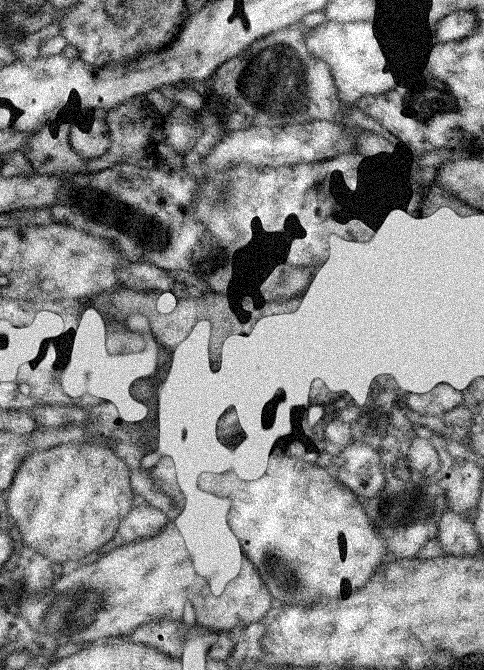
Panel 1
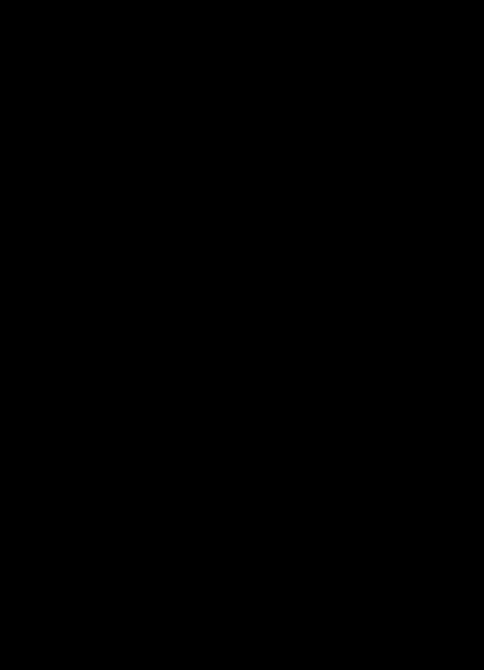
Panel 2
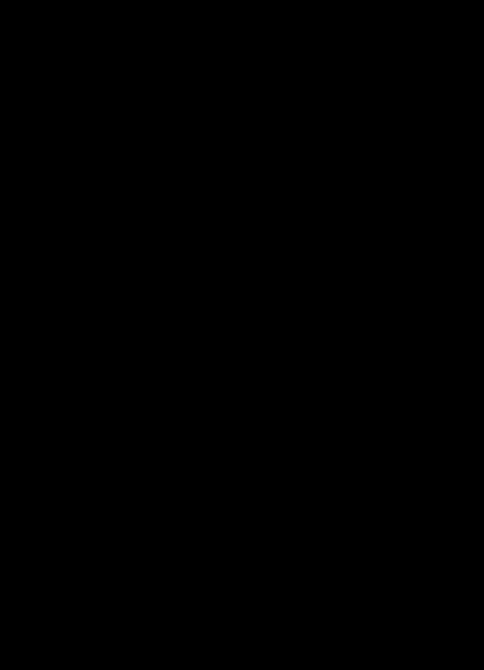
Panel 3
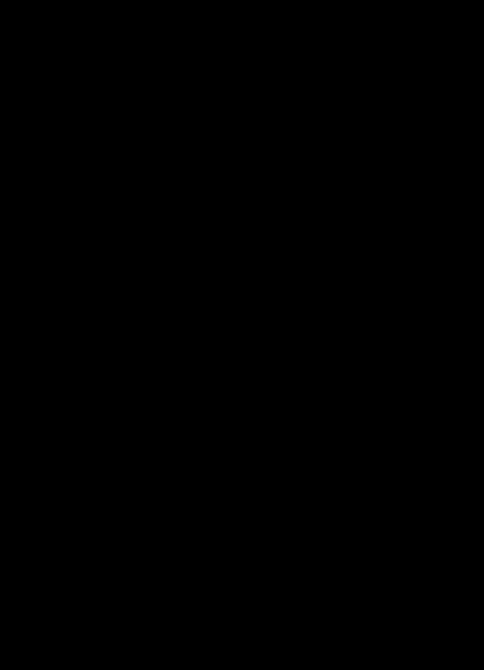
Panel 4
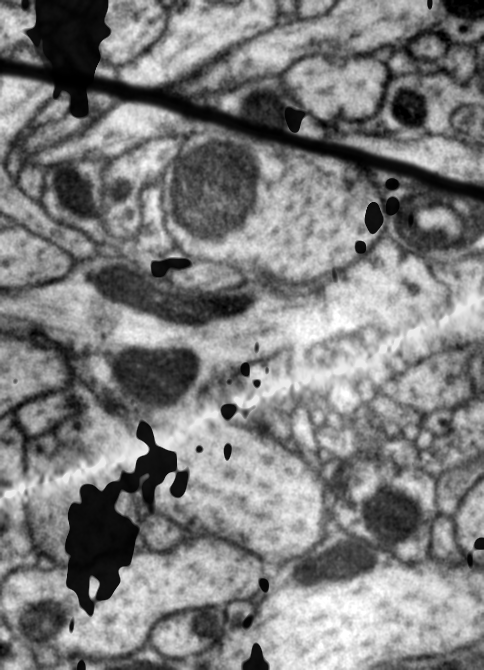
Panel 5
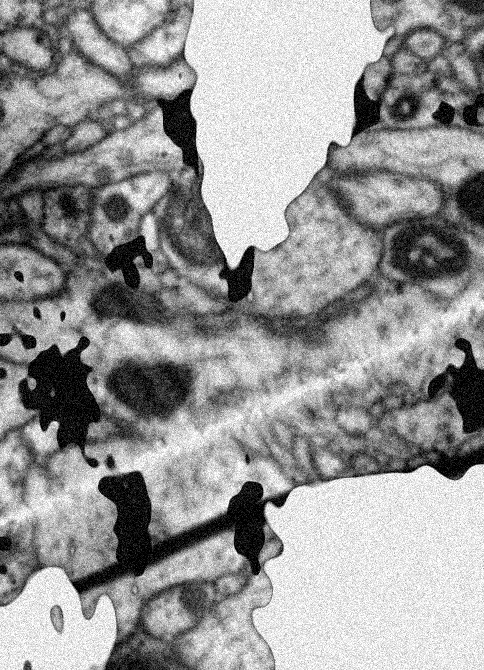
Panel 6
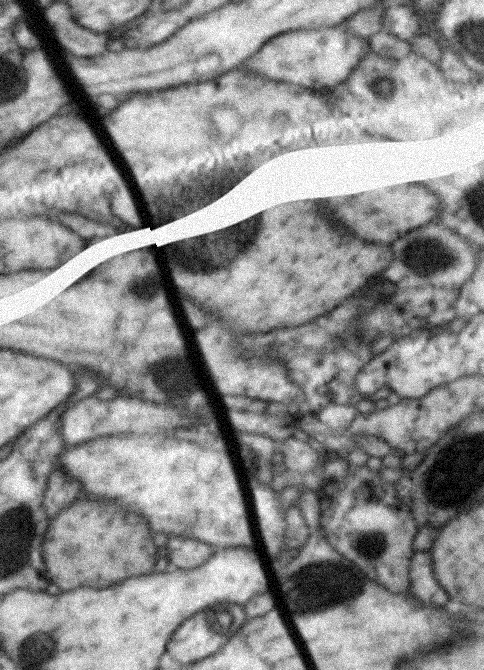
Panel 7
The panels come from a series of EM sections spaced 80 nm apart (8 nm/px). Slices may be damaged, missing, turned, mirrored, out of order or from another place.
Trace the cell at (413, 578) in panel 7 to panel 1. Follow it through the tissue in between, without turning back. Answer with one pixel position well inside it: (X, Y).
(457, 537)

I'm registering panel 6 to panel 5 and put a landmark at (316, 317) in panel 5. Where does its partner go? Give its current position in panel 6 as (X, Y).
(318, 348)

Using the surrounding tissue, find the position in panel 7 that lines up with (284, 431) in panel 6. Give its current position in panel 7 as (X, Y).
(269, 439)

